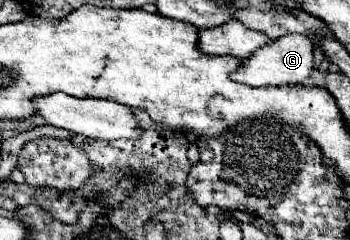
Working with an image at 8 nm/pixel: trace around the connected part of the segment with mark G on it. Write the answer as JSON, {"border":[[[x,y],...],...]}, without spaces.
{"border":[[[284,35],[272,45],[266,45],[248,59],[242,61],[242,67],[230,77],[238,83],[250,87],[266,87],[266,85],[298,85],[304,83],[314,73],[314,43],[308,35]]]}

